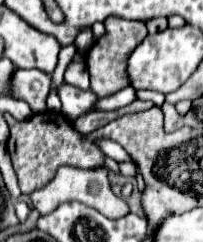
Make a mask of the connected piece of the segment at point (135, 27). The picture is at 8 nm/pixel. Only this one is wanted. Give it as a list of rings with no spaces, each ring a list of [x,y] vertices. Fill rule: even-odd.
[[[107,18],[105,28],[107,28],[107,34],[99,42],[95,42],[91,46],[91,50],[87,52],[91,90],[99,98],[111,96],[117,90],[131,86],[131,80],[127,78],[127,58],[131,56],[131,50],[135,50],[135,46],[139,46],[139,42],[143,42],[143,38],[147,38],[147,26],[143,22],[129,22],[123,18]]]

